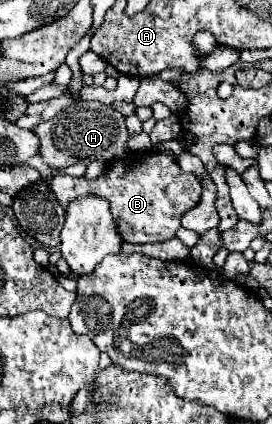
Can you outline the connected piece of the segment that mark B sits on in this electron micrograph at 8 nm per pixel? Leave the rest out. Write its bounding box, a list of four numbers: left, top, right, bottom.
[52,152,202,244]

